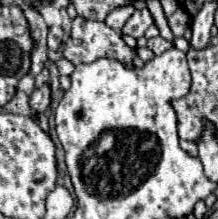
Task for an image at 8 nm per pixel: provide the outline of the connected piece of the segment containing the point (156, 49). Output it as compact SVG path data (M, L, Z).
M157 36L157 38L151 38L151 40L147 42L147 46L149 46L149 50L151 50L155 56L159 56L159 54L163 54L165 50L173 48L173 42L169 42L169 40Z

